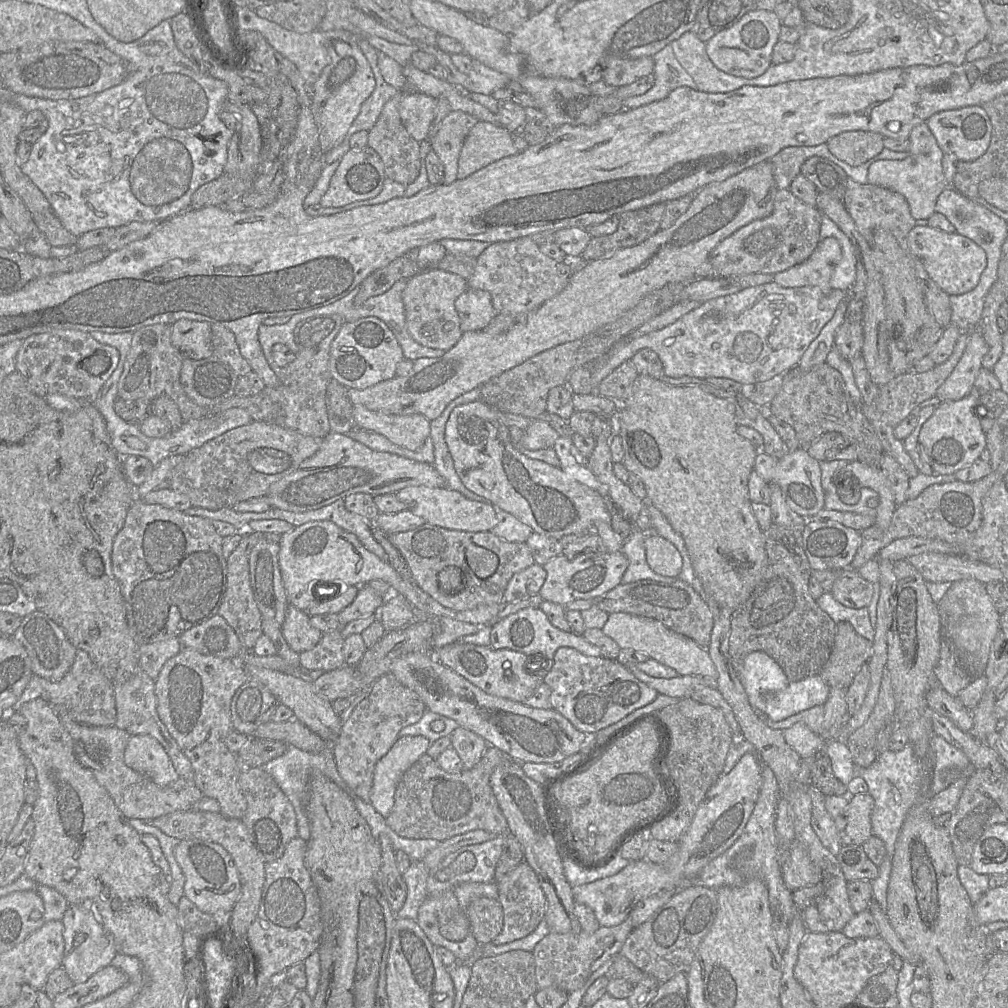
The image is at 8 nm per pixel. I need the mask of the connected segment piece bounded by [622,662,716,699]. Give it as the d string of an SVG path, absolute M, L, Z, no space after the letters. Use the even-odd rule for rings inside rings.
M624 662L622 664L624 664L638 680L655 689L660 695L681 699L689 697L689 694L697 686L716 686L716 680L707 679L703 676L678 675L671 679L655 678L639 670L635 663Z

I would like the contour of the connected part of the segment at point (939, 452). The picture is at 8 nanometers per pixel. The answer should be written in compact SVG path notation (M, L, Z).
M974 391L960 400L943 401L924 423L918 437L923 460L935 474L951 475L978 459L986 448L986 433L975 414L978 395Z

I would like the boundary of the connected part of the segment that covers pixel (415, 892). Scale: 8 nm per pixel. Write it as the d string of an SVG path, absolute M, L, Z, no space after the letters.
M414 860L402 874L407 885L407 895L402 908L396 912L397 917L417 921L418 910L427 896L427 877L429 871L422 860Z

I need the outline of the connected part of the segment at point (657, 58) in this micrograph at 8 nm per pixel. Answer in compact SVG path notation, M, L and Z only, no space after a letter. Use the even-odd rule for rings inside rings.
M666 45L652 56L654 60L653 86L644 94L632 96L622 101L622 109L634 109L666 98L678 87L689 87L696 90L692 77L677 61L672 46Z

